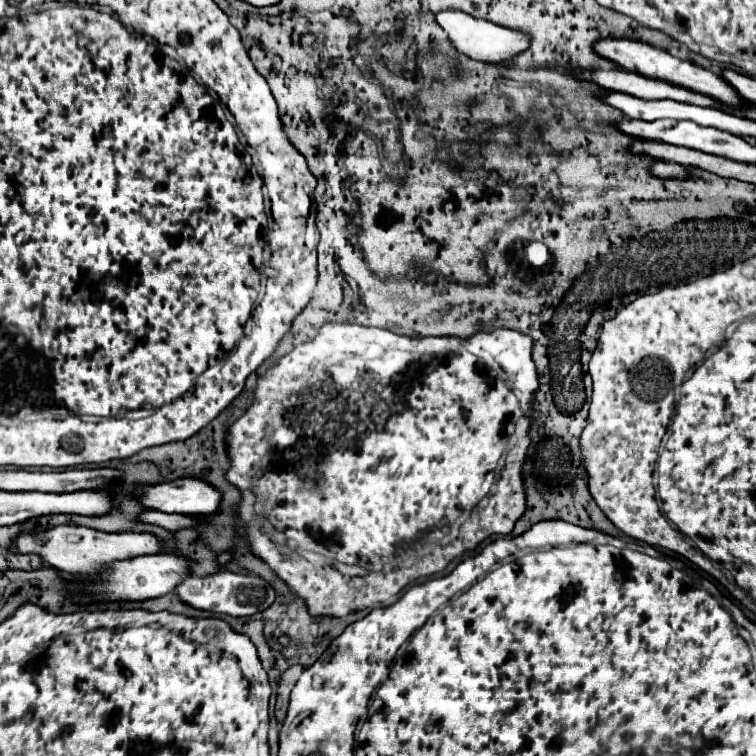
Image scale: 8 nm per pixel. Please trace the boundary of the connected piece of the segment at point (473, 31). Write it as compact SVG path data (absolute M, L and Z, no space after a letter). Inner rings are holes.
M443 9L435 15L437 23L441 25L441 29L447 33L449 43L463 55L477 59L477 61L485 61L485 63L501 63L507 59L517 57L519 53L523 53L525 49L529 49L531 43L531 35L523 33L523 31L515 31L515 29L507 29L501 25L495 25L487 19L479 19L473 17L461 9Z

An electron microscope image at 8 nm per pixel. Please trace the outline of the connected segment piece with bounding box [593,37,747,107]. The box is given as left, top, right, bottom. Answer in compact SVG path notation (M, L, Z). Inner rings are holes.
M609 37L609 39L599 39L597 43L593 43L593 51L599 57L617 63L619 67L627 67L629 71L639 71L643 75L651 75L651 79L671 79L671 83L687 83L687 87L695 87L695 91L707 91L707 95L715 95L717 99L723 99L723 103L739 103L739 107L747 107L743 103L743 99L739 99L739 95L735 91L731 91L731 85L727 85L715 73L711 73L703 67L697 67L695 63L681 61L653 45L647 45L641 41L631 41L631 39Z

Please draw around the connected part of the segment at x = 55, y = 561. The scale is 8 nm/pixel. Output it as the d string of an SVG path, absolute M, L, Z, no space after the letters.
M57 525L53 529L41 531L39 535L31 535L31 533L17 535L11 541L9 551L21 553L21 555L35 553L49 567L85 575L85 573L93 573L93 571L97 571L103 565L109 565L113 561L123 561L123 559L139 557L139 555L159 553L161 543L151 533L105 533L105 531L95 531L95 529L81 527L81 525Z

